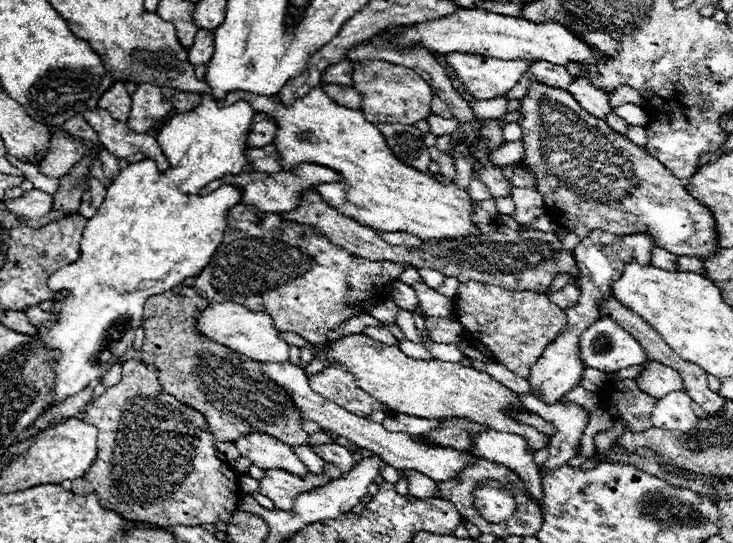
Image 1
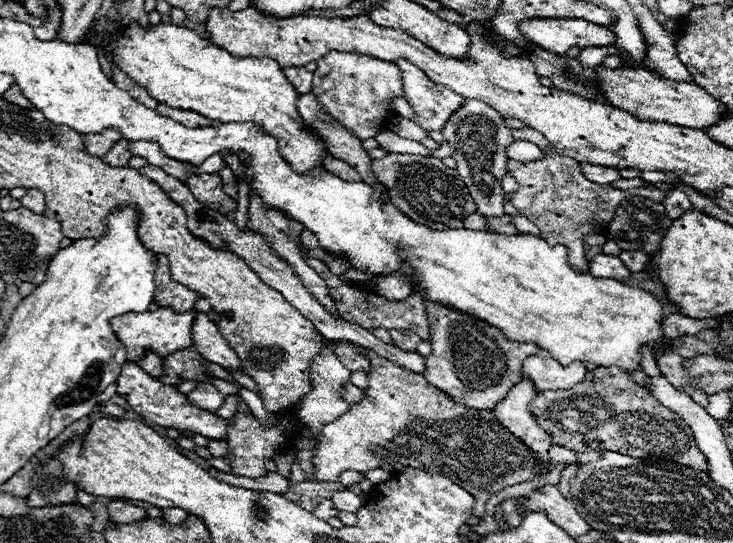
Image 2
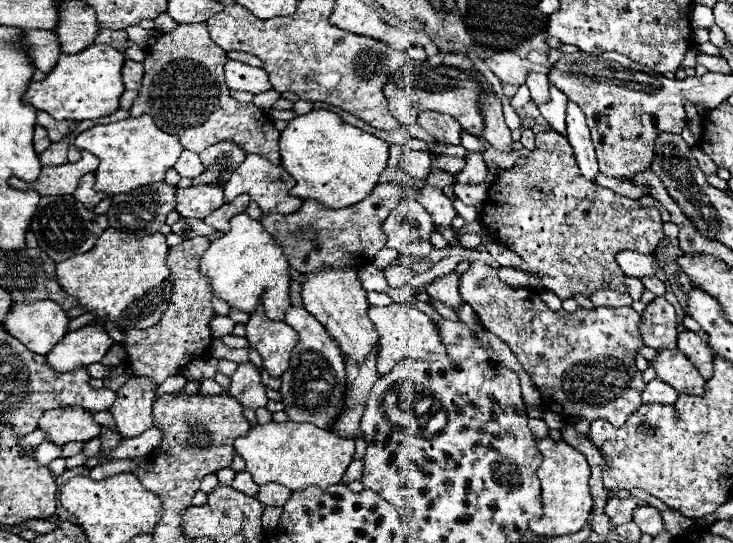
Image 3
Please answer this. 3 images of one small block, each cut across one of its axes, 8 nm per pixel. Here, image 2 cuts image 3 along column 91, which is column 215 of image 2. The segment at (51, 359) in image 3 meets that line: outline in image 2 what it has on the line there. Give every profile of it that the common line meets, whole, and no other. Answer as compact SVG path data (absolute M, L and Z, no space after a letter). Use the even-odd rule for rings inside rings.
M198 312L198 318L194 322L192 328L192 340L196 350L212 364L222 366L226 372L234 372L240 370L240 358L236 356L236 352L230 348L230 344L222 338L222 334L218 332L218 326L214 322L208 320L206 314Z

